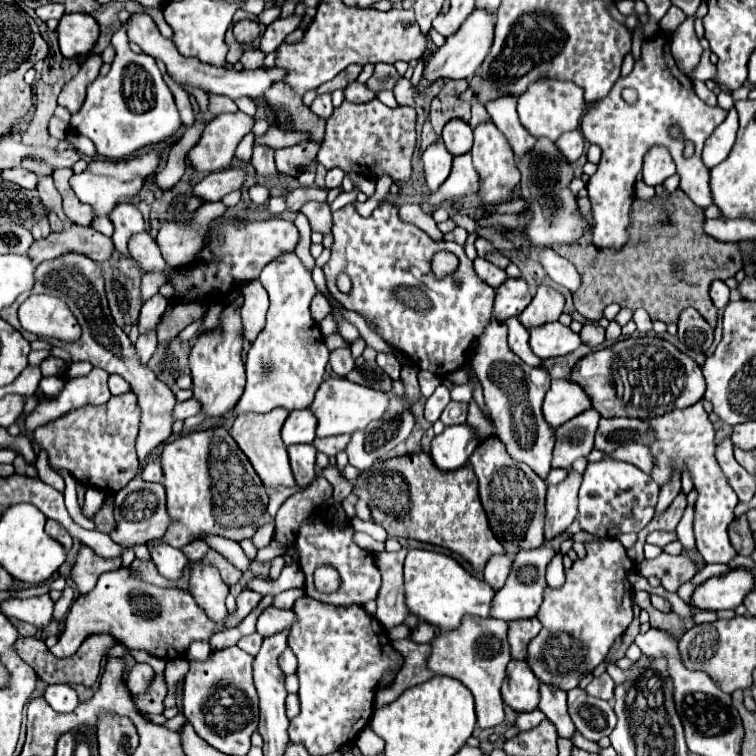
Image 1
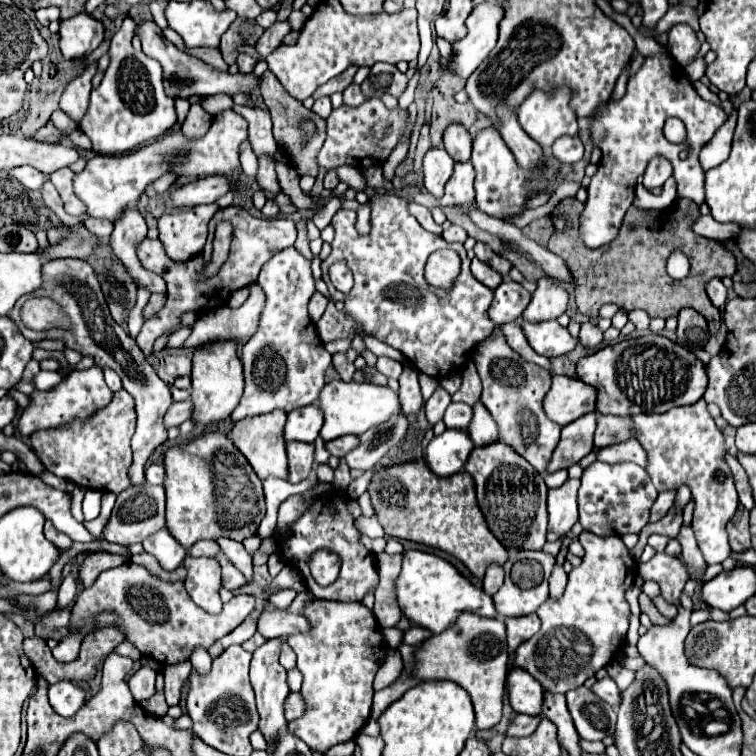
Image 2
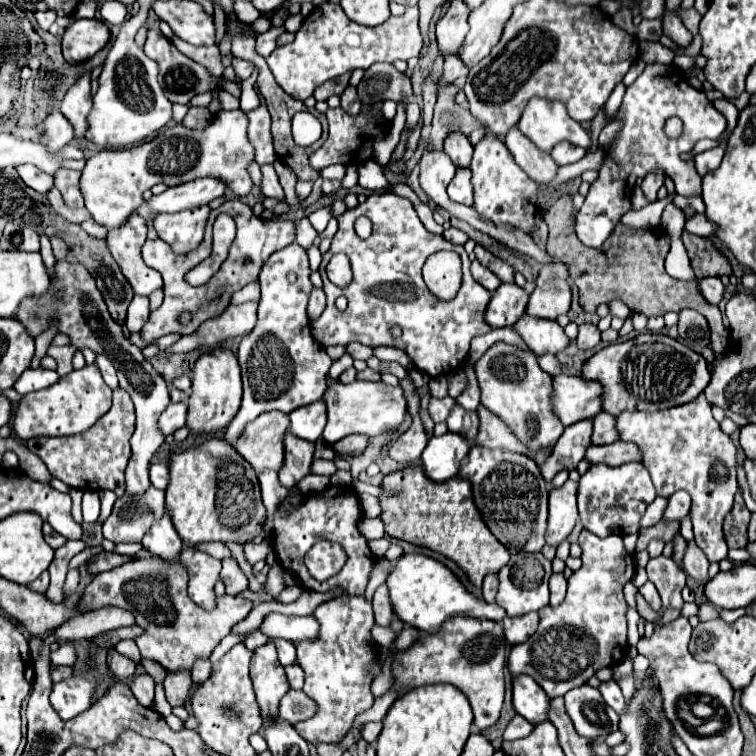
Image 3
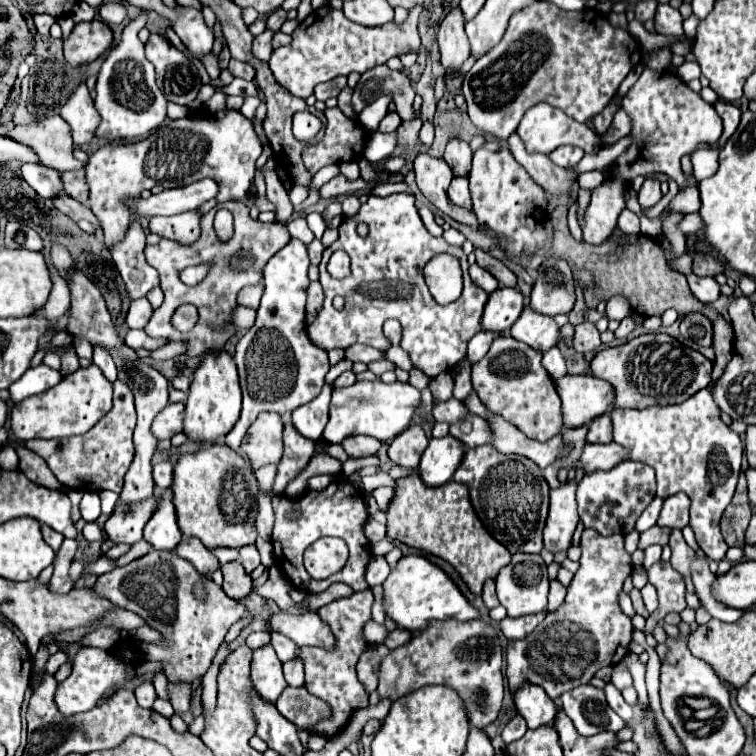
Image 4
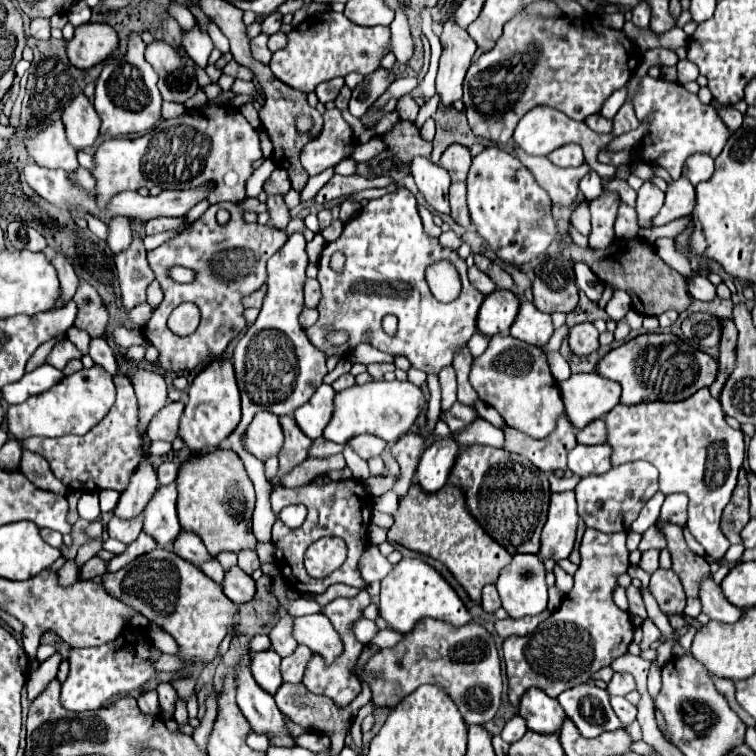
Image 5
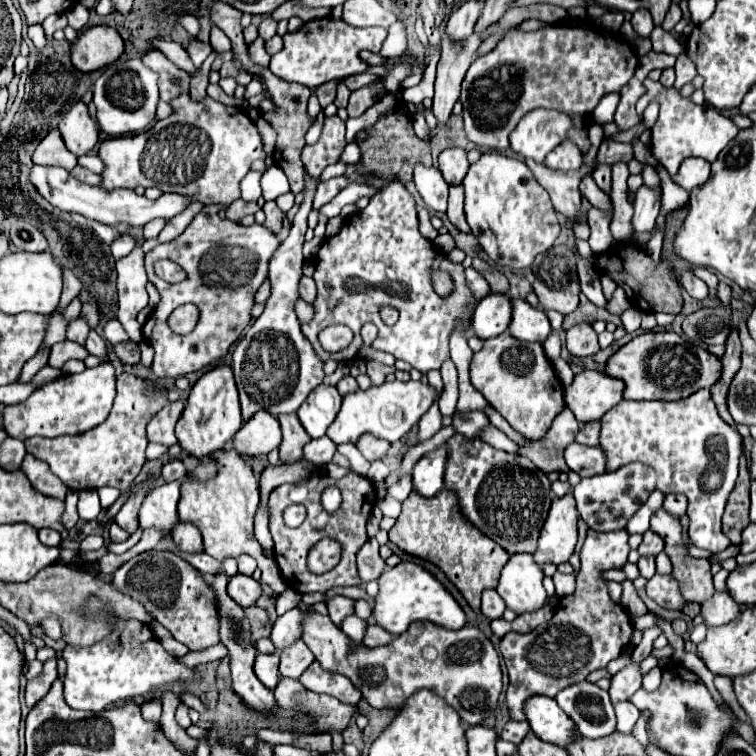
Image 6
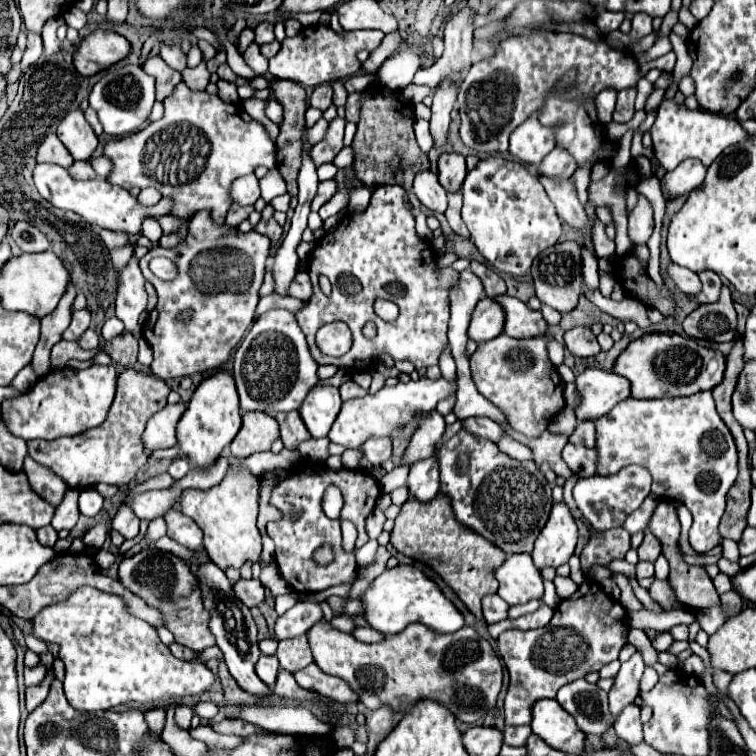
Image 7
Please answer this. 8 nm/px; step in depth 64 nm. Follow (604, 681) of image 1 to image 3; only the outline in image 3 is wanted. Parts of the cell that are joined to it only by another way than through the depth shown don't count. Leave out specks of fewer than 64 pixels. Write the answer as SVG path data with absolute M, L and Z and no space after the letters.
M614 680L602 682L598 690L602 692L602 698L604 698L604 702L606 702L610 708L614 708L618 714L626 712L626 700L624 700L624 696L622 696L622 692L620 692L620 686L618 686Z

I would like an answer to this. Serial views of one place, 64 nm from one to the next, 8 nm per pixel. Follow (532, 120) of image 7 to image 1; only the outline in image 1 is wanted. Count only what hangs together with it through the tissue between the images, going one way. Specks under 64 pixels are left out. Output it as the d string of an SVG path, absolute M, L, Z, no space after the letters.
M542 80L534 82L520 98L518 98L518 116L522 126L534 138L548 138L556 140L562 132L570 132L578 128L578 120L584 112L584 90L572 82L556 82L556 80Z

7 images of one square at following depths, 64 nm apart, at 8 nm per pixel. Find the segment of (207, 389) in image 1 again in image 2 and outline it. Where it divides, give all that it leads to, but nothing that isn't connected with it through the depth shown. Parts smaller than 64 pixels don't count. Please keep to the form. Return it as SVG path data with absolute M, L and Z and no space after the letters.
M230 340L212 342L194 352L192 358L192 422L196 426L218 424L234 412L242 398L244 390L244 376L242 376L242 362L236 354L236 344Z

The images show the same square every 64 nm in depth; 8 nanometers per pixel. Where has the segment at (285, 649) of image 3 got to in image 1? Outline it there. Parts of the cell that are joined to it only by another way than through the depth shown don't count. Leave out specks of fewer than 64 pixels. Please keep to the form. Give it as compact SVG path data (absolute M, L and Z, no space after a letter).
M286 648L286 650L282 652L278 664L280 664L280 668L282 668L284 674L292 674L292 672L296 672L296 656L294 656L294 652L292 652L290 648Z

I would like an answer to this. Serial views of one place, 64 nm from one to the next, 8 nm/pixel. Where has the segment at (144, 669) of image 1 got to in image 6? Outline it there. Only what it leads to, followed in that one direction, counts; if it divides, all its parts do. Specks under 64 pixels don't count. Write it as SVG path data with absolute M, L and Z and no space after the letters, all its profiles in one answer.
M152 700L152 702L146 702L146 704L142 704L140 706L142 708L142 716L144 716L144 720L148 720L148 722L160 722L160 716L162 716L162 704L160 704L160 700Z

